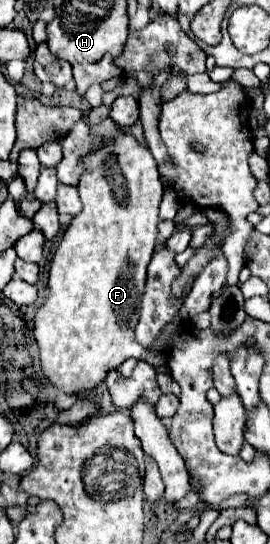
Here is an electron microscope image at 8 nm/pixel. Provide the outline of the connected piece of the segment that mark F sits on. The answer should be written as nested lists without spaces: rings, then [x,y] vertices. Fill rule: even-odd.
[[[119,133],[109,147],[101,147],[87,157],[85,173],[77,189],[83,209],[73,217],[71,225],[63,233],[63,241],[59,243],[49,269],[49,297],[33,319],[33,339],[39,347],[43,375],[67,395],[89,393],[105,381],[105,375],[111,369],[131,357],[143,359],[147,353],[145,347],[135,341],[135,325],[139,319],[137,309],[145,289],[147,265],[159,233],[159,203],[163,197],[163,183],[151,151],[131,135],[123,133]],[[121,191],[125,191],[123,205],[115,199],[115,193]]]

